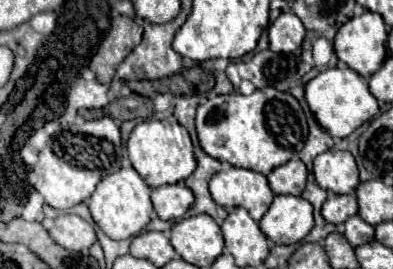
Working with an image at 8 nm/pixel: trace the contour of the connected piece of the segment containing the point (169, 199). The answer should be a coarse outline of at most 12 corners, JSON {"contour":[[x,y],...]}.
{"contour":[[185,182],[159,186],[151,194],[163,220],[179,220],[193,206]]}

